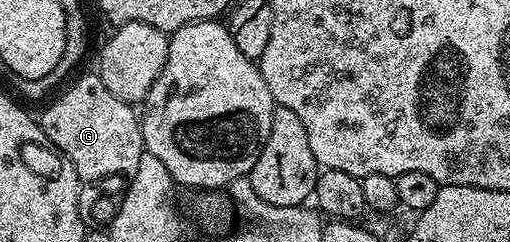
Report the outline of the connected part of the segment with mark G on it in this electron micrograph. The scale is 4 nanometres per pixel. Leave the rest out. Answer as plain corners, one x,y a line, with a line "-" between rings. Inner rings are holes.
78,75
58,100
50,99
45,104
50,103
45,113
39,116
39,123
50,145
57,147
62,152
60,155
75,166
82,185
93,184
95,191
105,192
109,180
125,182
133,177
135,170
139,170
139,158
146,150
138,113
133,113
136,112
134,105
115,98
115,94
103,86
100,75
92,75

